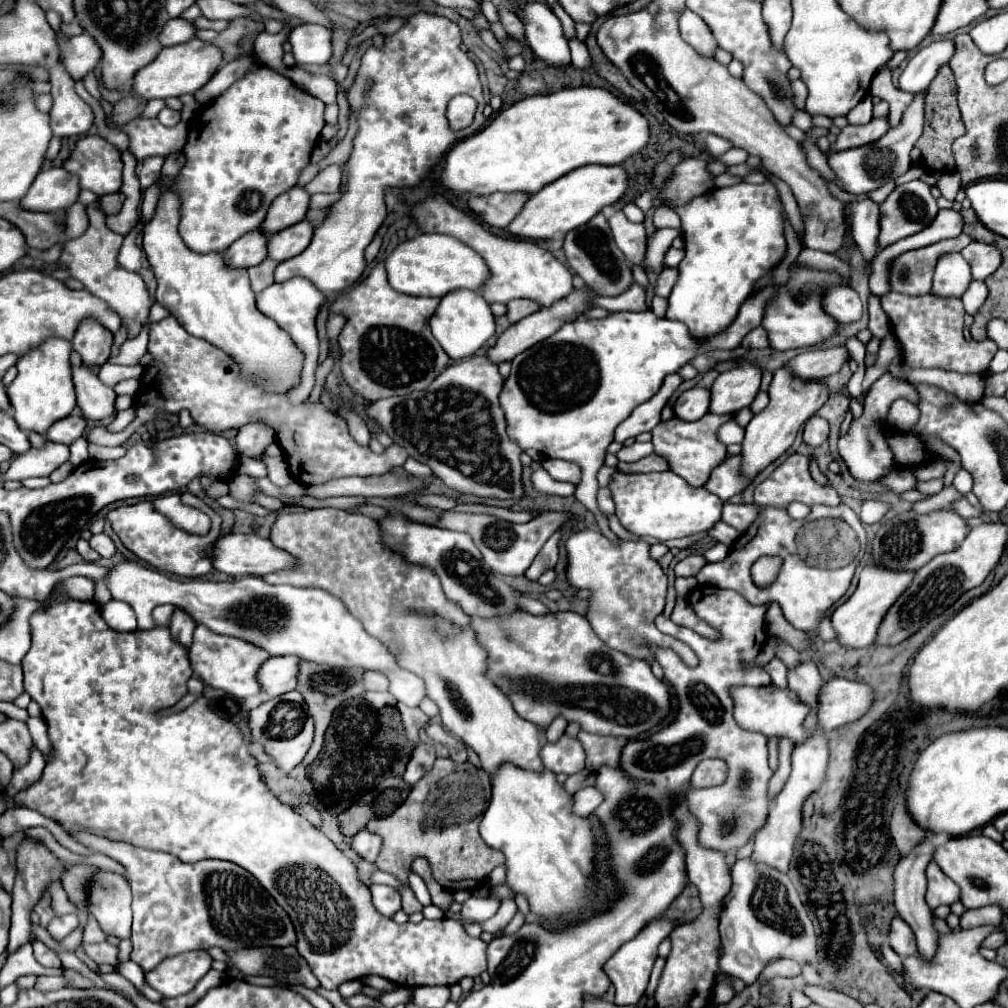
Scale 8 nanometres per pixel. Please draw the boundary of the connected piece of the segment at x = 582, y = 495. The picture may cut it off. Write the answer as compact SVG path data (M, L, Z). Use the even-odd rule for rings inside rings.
M786 213L782 218L787 242L782 265L772 271L768 285L742 303L736 319L722 333L698 339L692 337L684 323L658 319L650 309L640 313L620 311L594 321L588 321L588 317L582 315L578 323L588 323L586 333L580 333L576 323L566 323L544 343L536 343L512 359L510 377L500 393L500 405L508 421L508 435L518 441L522 449L536 449L546 457L574 461L582 467L582 481L576 487L574 497L592 511L602 534L613 543L618 537L598 510L596 473L604 465L608 445L614 441L614 429L660 389L666 375L676 373L682 365L712 349L736 349L742 337L762 323L768 303L776 291L790 281L790 265L802 249Z

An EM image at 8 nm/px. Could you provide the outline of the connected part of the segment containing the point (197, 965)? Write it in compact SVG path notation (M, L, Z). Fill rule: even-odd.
M199 950L182 953L178 957L170 957L162 965L147 972L145 979L150 987L164 997L186 994L207 973L208 959L200 960L200 956L210 955L205 950Z

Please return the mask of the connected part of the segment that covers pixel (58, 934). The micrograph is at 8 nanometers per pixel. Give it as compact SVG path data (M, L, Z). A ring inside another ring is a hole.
M64 915L64 917L60 917L60 919L52 919L46 929L48 929L48 933L50 933L54 939L62 941L62 939L64 939L66 935L70 935L76 927L78 927L78 917L76 917L76 915Z

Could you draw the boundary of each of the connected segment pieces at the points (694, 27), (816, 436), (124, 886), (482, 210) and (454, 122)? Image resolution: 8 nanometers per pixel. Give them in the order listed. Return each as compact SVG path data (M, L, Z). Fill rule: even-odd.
M682 9L680 17L678 17L678 23L680 23L682 39L686 43L690 43L702 55L714 57L714 49L718 47L718 43L714 41L714 35L710 33L710 27L696 13L692 13L690 9Z
M818 415L810 417L804 425L804 443L816 447L822 445L826 439L828 439L828 421Z
M96 871L88 881L88 909L106 935L130 937L132 893L124 875Z
M492 193L486 197L474 197L468 201L472 213L490 227L506 229L510 221L522 211L522 205L530 199L530 193Z
M458 95L450 101L446 117L450 123L450 129L464 129L472 123L476 113L476 101L468 95Z

